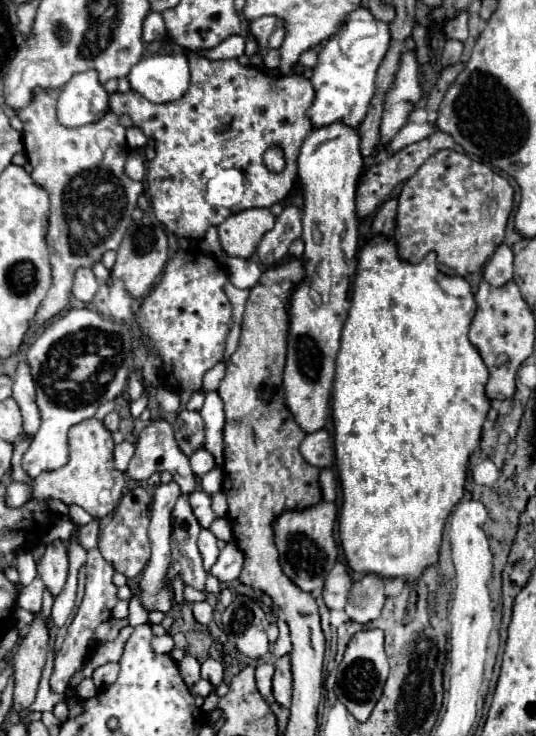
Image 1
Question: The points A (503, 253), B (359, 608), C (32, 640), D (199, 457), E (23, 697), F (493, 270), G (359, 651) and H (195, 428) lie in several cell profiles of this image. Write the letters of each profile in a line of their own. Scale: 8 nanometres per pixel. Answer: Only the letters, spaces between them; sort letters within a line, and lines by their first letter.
A F
B
C E
D
G
H

